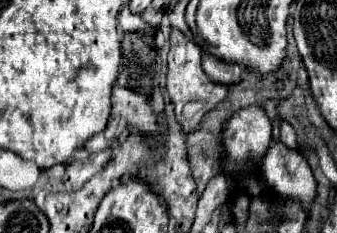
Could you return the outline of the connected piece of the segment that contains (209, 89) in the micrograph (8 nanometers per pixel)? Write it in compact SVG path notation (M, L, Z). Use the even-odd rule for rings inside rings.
M172 28L170 32L170 52L168 52L168 92L172 96L174 108L176 108L176 118L184 128L184 134L190 130L196 130L200 124L200 118L210 112L218 102L226 98L230 92L228 86L220 86L212 82L200 64L200 48L188 40L178 28Z

